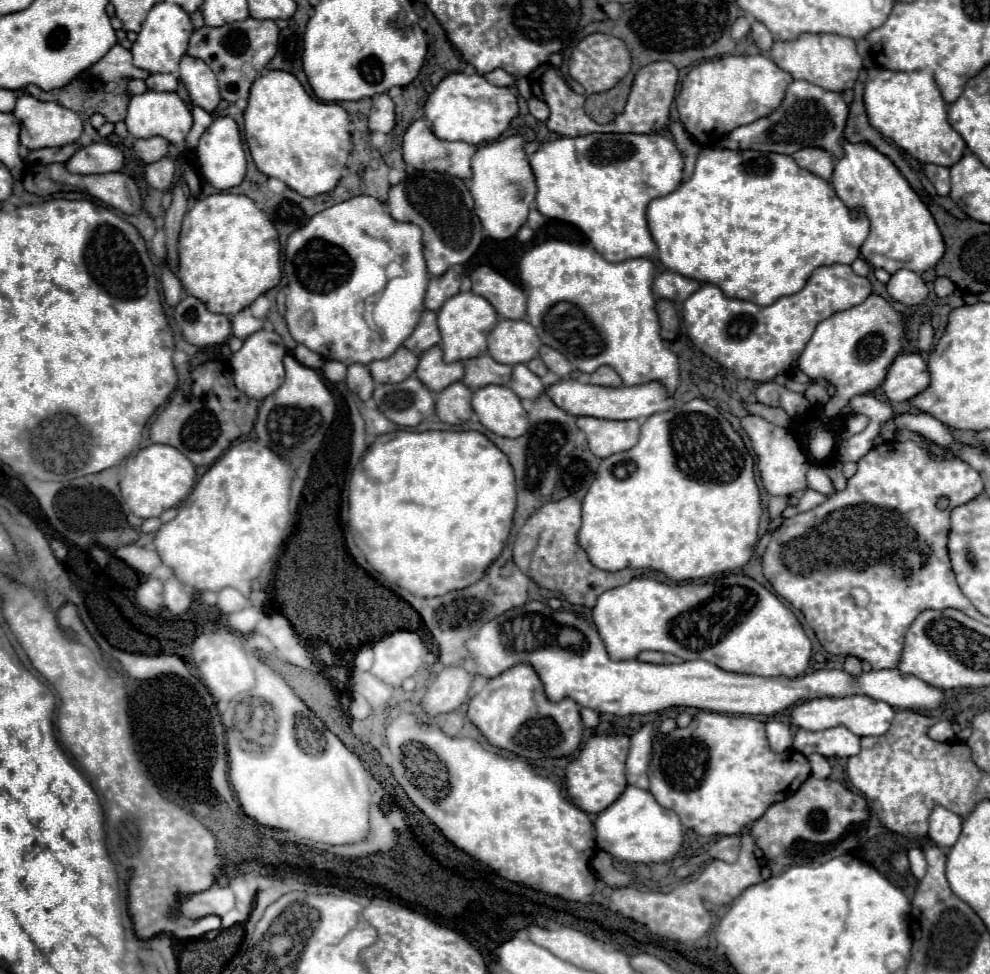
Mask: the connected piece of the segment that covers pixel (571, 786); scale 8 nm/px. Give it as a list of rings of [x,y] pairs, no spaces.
[[[592,734],[580,748],[578,756],[566,766],[566,792],[570,800],[588,814],[606,810],[626,788],[624,762],[628,754],[628,736],[624,734]]]

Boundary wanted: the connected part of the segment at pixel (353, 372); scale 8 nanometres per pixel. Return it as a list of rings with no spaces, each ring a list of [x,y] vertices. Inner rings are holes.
[[[350,364],[348,366],[348,374],[346,374],[346,384],[362,400],[370,400],[372,398],[374,380],[372,380],[372,374],[370,374],[368,366],[364,366],[364,364]]]

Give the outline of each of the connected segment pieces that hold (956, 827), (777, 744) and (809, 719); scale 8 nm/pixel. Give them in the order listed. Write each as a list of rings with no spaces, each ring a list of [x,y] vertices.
[[[934,806],[930,814],[928,836],[940,848],[950,848],[960,834],[960,826],[962,826],[962,818],[958,814],[946,810],[944,806]]]
[[[770,720],[766,724],[766,734],[768,734],[768,742],[774,752],[784,752],[790,748],[790,726]]]
[[[846,696],[846,698],[818,698],[818,700],[806,700],[792,708],[792,724],[806,730],[826,730],[832,726],[846,726],[856,736],[882,736],[894,718],[894,708],[886,702],[868,698],[868,696]]]

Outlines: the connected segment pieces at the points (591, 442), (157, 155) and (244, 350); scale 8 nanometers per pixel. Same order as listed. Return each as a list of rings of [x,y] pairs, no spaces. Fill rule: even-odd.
[[[578,418],[578,428],[586,432],[588,448],[598,458],[608,458],[616,452],[630,450],[638,442],[638,420],[604,420],[604,418]]]
[[[148,138],[148,140],[136,140],[134,142],[134,152],[146,162],[158,162],[160,158],[164,158],[168,154],[168,146],[170,142],[166,138]]]
[[[258,330],[256,334],[248,336],[244,340],[244,346],[238,352],[234,352],[230,360],[236,388],[248,398],[264,400],[268,394],[280,388],[280,382],[284,382],[284,366],[282,366],[284,354],[286,354],[286,346],[274,330]]]

